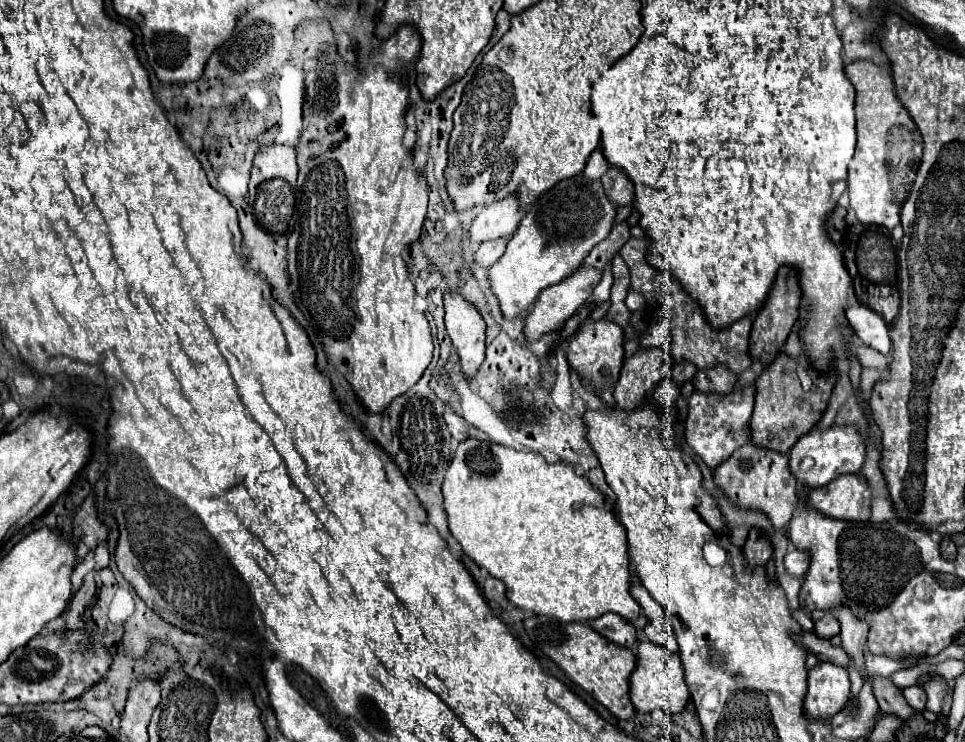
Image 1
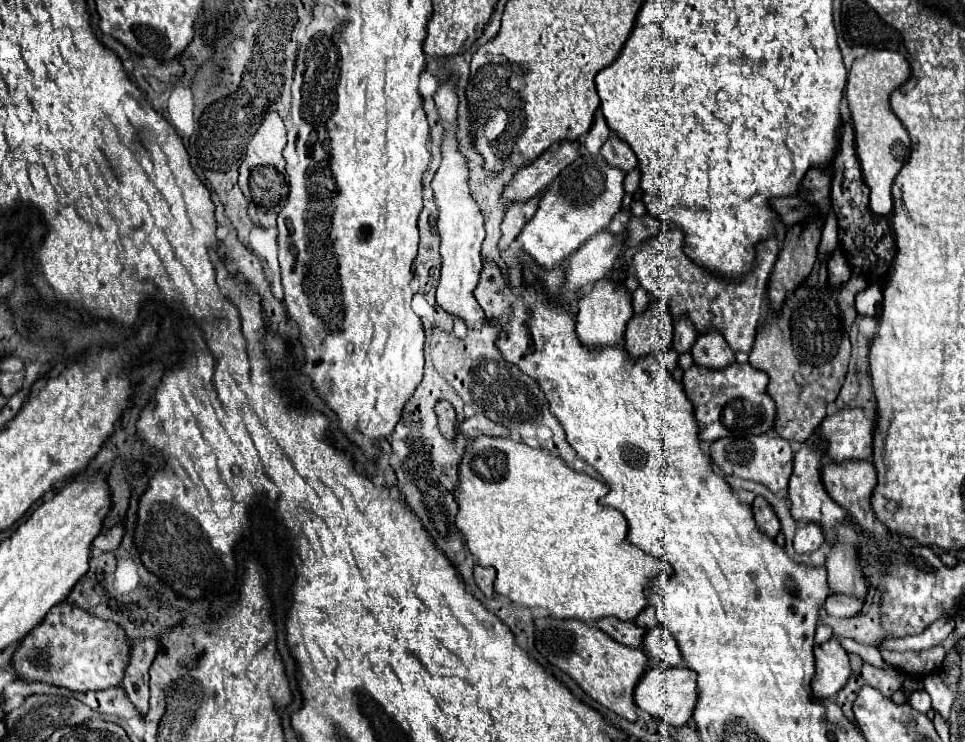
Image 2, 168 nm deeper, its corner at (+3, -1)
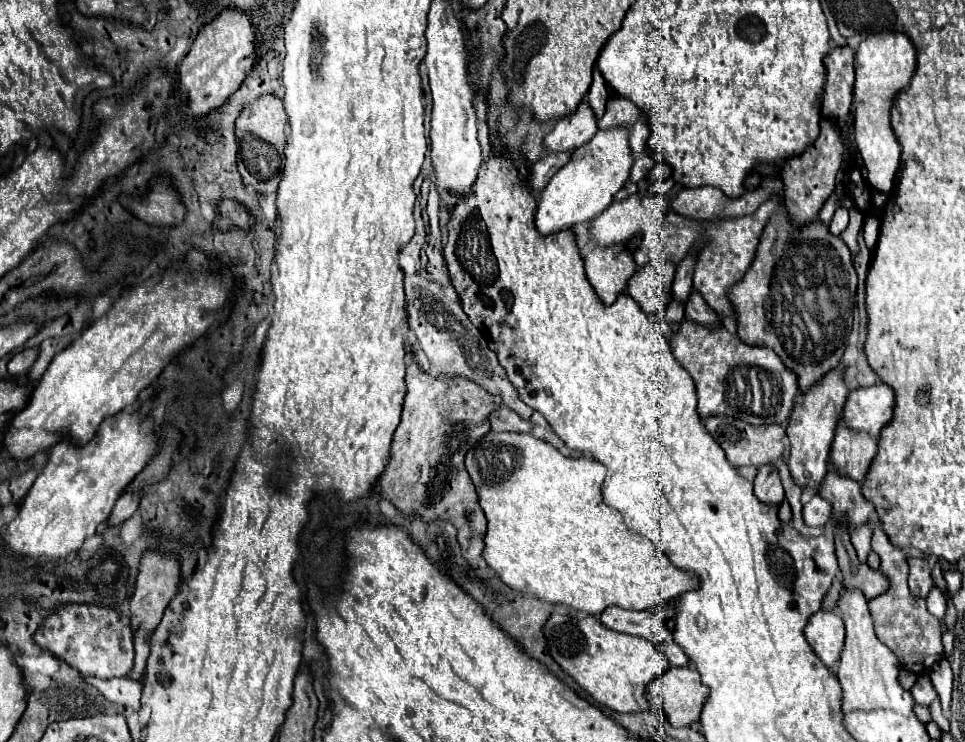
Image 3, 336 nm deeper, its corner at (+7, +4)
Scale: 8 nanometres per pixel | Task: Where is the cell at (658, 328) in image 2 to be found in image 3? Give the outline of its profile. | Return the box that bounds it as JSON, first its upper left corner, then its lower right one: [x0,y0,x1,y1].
[626,260,676,314]

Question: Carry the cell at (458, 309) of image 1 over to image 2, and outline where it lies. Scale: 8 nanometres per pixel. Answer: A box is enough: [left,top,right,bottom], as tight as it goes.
[432,81,486,331]

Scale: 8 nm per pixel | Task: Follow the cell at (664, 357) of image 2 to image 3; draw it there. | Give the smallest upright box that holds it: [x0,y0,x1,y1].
[666,300,684,322]

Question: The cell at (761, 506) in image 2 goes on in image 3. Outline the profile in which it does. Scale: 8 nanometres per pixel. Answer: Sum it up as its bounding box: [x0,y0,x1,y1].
[754,464,784,504]

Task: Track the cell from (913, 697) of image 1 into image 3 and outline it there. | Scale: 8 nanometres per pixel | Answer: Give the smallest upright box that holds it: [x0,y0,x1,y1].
[910,674,938,706]

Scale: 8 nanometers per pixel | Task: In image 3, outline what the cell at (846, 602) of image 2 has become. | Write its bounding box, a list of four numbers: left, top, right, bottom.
[842,562,890,600]

